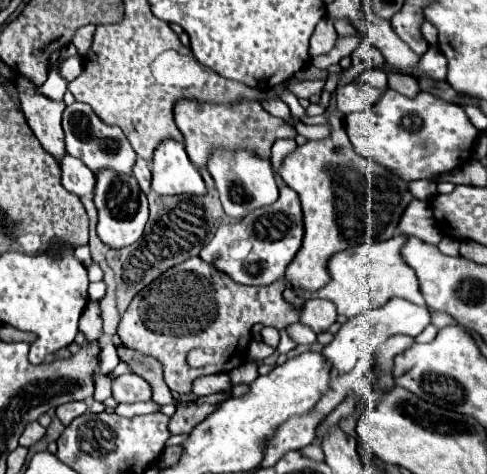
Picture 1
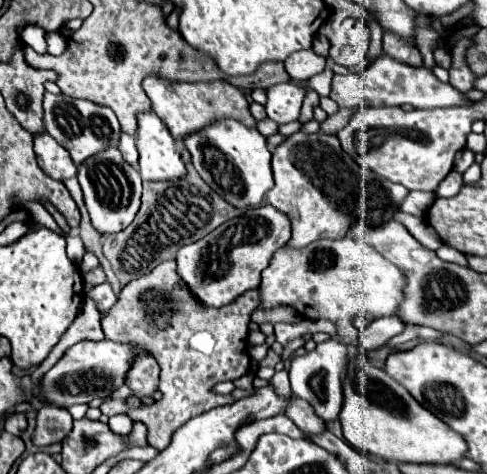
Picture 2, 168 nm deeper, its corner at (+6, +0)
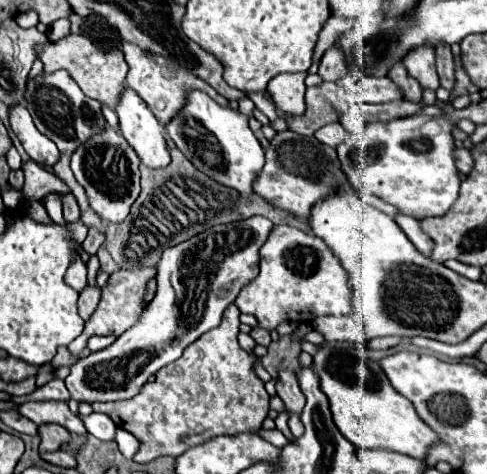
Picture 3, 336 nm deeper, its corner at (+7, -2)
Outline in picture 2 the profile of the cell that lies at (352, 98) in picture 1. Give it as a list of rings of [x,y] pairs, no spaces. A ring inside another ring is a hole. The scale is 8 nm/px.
[[[387,55],[377,57],[363,73],[349,75],[333,75],[331,99],[339,107],[371,107],[371,105],[413,105],[417,109],[431,107],[451,107],[471,103],[453,89],[449,83],[441,83],[431,71],[425,67],[405,67],[405,63],[393,63]]]

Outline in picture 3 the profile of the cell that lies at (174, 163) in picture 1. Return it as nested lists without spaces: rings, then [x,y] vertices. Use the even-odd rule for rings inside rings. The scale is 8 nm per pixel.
[[[126,89],[116,107],[120,119],[120,131],[130,143],[130,147],[140,157],[142,165],[150,169],[162,169],[170,165],[170,153],[166,145],[166,129],[152,115],[148,105],[134,93]]]

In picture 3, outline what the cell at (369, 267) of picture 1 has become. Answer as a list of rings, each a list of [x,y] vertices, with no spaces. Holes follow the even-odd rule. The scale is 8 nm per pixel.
[[[276,225],[268,241],[260,249],[260,273],[248,283],[234,301],[242,313],[250,313],[258,319],[258,325],[266,331],[276,329],[282,321],[310,323],[320,315],[348,315],[352,313],[352,285],[348,285],[348,271],[340,265],[340,259],[324,245],[324,241],[312,233],[304,233],[290,225]]]

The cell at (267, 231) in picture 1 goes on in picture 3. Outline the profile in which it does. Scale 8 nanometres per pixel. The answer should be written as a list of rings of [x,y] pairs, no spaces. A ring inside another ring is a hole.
[[[254,215],[244,221],[216,225],[162,253],[156,275],[156,297],[140,321],[122,333],[108,349],[78,359],[66,377],[66,389],[78,403],[118,401],[134,397],[160,367],[176,361],[202,333],[222,321],[224,309],[238,297],[244,285],[258,277],[260,247],[268,241],[274,223]]]

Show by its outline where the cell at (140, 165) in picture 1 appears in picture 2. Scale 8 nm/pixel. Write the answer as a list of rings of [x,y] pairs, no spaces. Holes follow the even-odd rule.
[[[123,133],[121,139],[119,139],[119,151],[123,153],[123,157],[125,157],[133,167],[137,167],[137,149],[135,149],[135,139],[133,139],[133,137],[129,137],[127,133]]]

